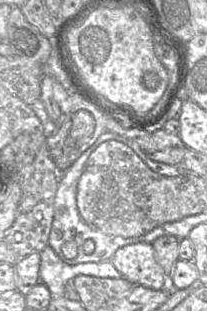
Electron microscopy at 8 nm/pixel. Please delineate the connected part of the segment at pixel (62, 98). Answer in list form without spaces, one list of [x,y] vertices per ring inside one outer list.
[[[44,76],[41,81],[40,100],[43,101],[50,119],[59,127],[70,111],[68,91],[54,78]]]

